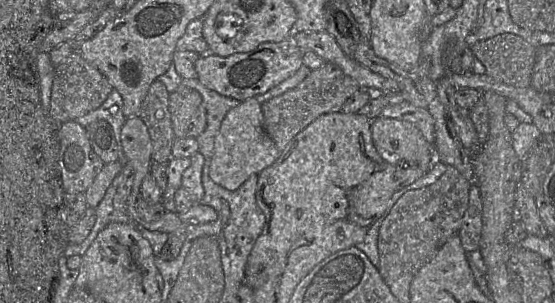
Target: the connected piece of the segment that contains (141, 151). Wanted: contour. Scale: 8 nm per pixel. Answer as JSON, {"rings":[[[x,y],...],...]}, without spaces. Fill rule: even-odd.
{"rings":[[[139,116],[125,120],[121,130],[121,144],[126,161],[134,168],[131,198],[133,193],[140,192],[141,184],[150,173],[152,164],[152,142],[147,126]]]}

